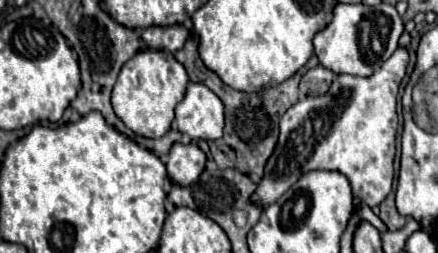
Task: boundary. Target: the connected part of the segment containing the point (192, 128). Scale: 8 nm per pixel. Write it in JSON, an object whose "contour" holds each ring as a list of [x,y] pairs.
{"contour":[[[189,83],[185,99],[175,107],[181,133],[197,139],[219,139],[223,135],[223,101],[203,83]]]}

